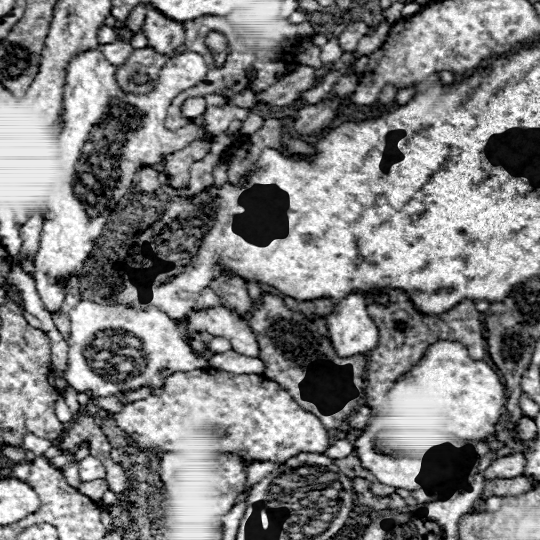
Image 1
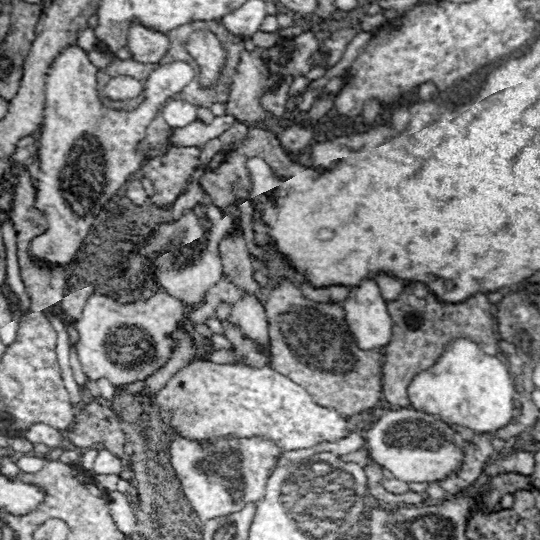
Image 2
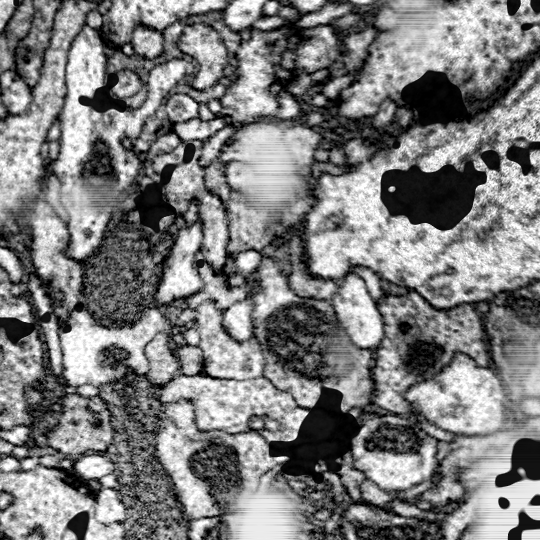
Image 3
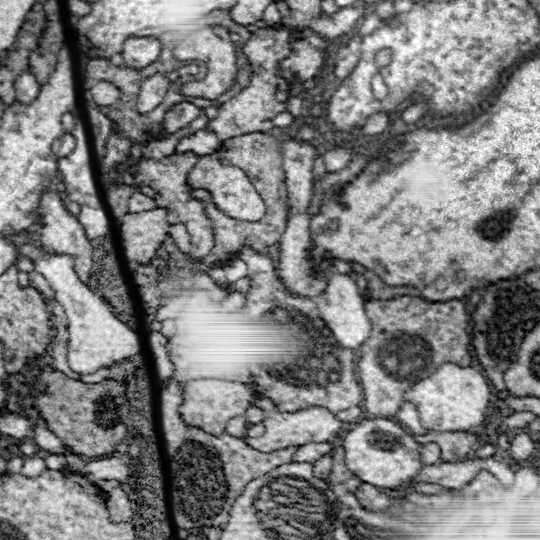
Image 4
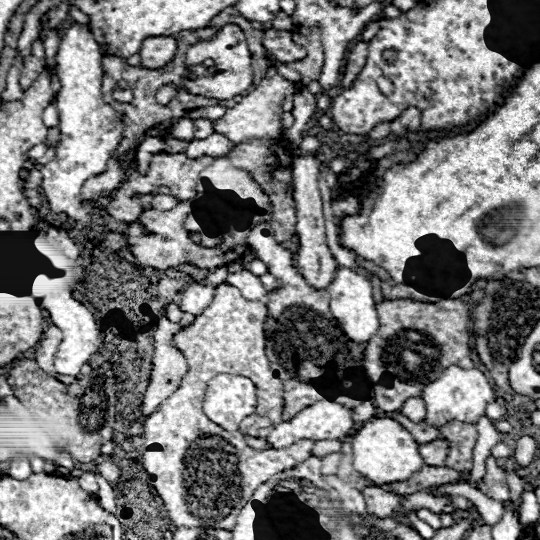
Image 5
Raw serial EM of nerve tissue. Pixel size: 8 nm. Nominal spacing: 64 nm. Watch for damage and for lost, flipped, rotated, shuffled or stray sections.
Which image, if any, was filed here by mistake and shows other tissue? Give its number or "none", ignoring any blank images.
none

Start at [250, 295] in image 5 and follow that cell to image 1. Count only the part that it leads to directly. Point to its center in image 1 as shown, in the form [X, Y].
[219, 322]

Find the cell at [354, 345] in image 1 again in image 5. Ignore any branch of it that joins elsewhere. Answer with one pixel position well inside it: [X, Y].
[351, 299]

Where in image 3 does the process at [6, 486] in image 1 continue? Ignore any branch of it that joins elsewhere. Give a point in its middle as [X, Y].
[2, 500]

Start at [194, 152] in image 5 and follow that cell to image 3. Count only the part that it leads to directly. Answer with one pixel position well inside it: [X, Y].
[195, 130]

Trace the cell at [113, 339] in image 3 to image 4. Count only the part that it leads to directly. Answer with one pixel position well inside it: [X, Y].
[99, 340]

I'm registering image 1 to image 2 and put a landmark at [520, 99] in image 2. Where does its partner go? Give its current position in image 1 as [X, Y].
[506, 105]

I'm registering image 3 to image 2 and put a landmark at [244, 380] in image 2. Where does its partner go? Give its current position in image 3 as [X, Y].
[232, 388]

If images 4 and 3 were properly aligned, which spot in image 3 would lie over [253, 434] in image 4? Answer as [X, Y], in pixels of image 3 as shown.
[268, 430]

